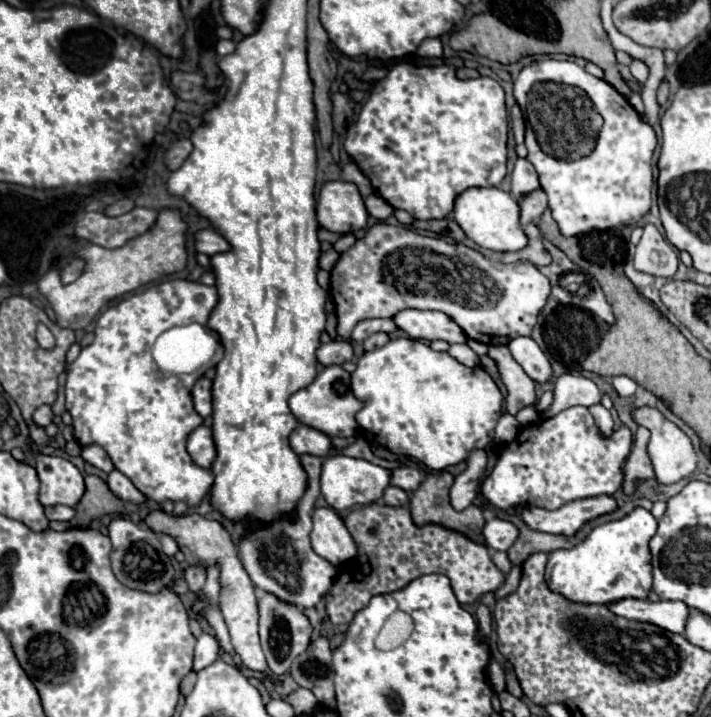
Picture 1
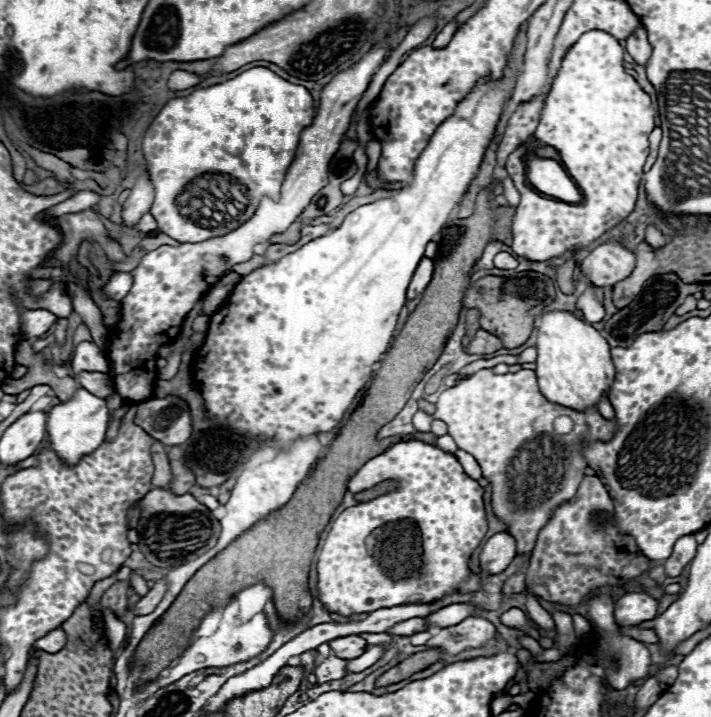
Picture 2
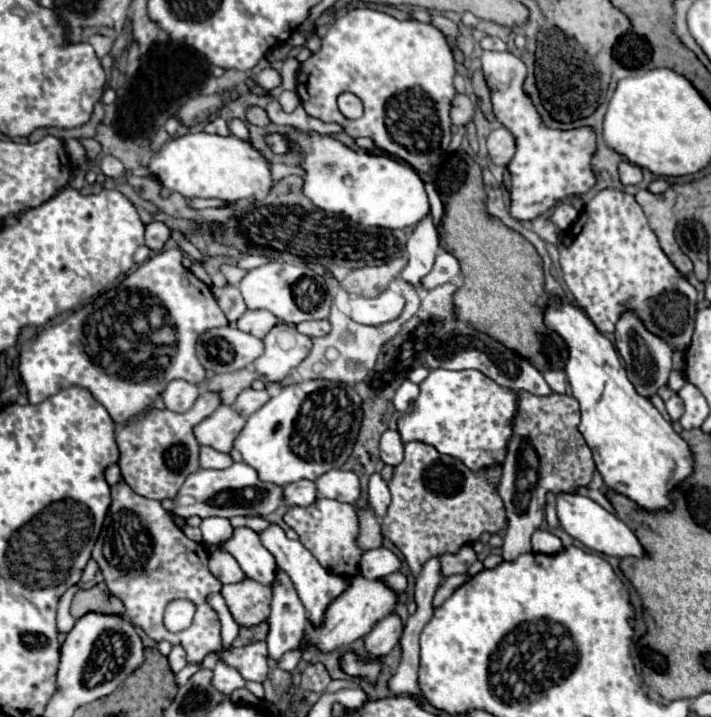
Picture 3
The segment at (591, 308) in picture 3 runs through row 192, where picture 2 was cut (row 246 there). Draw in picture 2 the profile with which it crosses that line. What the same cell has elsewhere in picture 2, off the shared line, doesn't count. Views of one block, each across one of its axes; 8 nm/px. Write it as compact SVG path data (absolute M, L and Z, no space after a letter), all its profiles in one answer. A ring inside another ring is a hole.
M616 238L596 246L580 266L588 272L594 286L612 288L620 278L626 278L634 270L636 256Z

